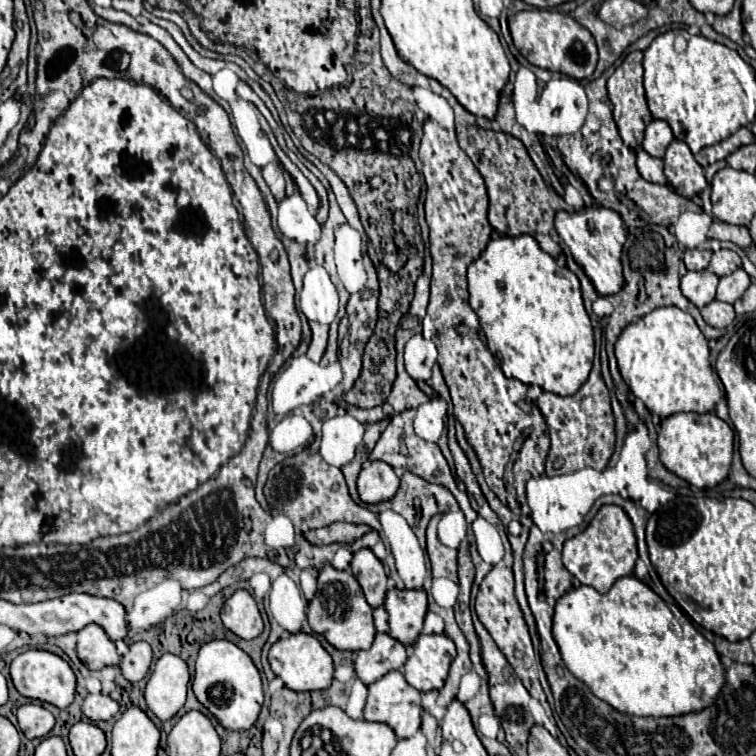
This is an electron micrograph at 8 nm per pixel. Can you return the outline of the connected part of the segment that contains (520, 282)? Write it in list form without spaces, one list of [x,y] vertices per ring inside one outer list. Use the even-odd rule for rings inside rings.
[[[504,236],[490,240],[480,258],[468,266],[468,290],[470,306],[480,318],[480,326],[488,340],[488,350],[494,354],[494,360],[508,378],[516,378],[528,386],[536,384],[542,390],[554,392],[558,396],[572,396],[578,392],[592,370],[594,334],[592,322],[582,302],[580,282],[574,272],[570,272],[566,266],[560,268],[550,254],[544,256],[542,248],[532,236]]]

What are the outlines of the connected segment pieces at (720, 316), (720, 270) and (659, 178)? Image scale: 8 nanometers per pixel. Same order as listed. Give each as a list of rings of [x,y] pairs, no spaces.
[[[714,300],[702,308],[702,318],[714,328],[726,328],[728,324],[732,324],[734,316],[734,306],[720,300]]]
[[[718,250],[712,254],[712,262],[708,266],[716,276],[732,274],[736,268],[740,268],[740,256],[732,250]]]
[[[638,148],[638,172],[644,180],[654,182],[654,184],[666,184],[666,176],[662,172],[664,162],[660,158],[648,156],[648,152],[644,152],[642,148]]]

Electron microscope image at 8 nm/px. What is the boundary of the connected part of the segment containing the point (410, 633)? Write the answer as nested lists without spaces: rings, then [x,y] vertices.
[[[392,588],[386,592],[384,608],[390,614],[390,636],[400,640],[402,644],[414,644],[422,630],[422,622],[428,610],[426,592]]]

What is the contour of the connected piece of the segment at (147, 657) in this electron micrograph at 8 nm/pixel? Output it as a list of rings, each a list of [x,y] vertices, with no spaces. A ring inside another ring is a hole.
[[[134,642],[128,650],[128,654],[122,656],[120,660],[120,670],[122,670],[122,676],[130,682],[140,682],[148,670],[150,670],[150,664],[152,664],[152,648],[150,644],[146,642]]]

